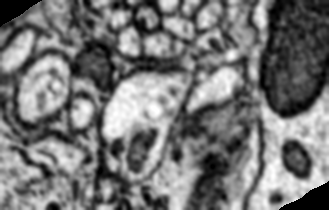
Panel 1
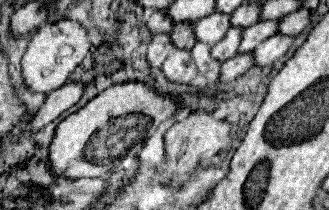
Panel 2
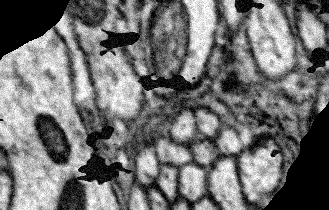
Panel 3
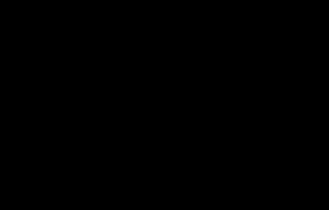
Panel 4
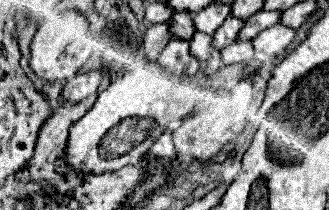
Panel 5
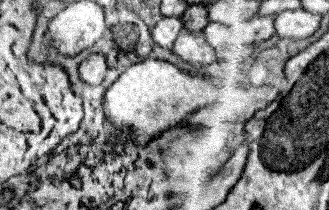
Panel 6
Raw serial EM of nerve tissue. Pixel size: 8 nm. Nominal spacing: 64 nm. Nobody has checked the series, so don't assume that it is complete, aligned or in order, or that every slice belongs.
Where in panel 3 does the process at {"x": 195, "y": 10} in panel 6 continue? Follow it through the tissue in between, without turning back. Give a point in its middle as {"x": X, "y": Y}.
{"x": 204, "y": 154}

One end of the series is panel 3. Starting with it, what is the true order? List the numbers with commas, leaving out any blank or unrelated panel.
3, 2, 5, 1, 6

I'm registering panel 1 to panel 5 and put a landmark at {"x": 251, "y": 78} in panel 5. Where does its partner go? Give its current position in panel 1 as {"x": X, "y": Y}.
{"x": 233, "y": 39}

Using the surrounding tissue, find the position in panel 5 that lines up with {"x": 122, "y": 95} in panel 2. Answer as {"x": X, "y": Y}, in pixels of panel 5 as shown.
{"x": 127, "y": 97}

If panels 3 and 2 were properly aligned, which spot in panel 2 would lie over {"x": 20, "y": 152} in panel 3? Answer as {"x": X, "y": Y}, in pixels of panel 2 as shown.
{"x": 291, "y": 189}

